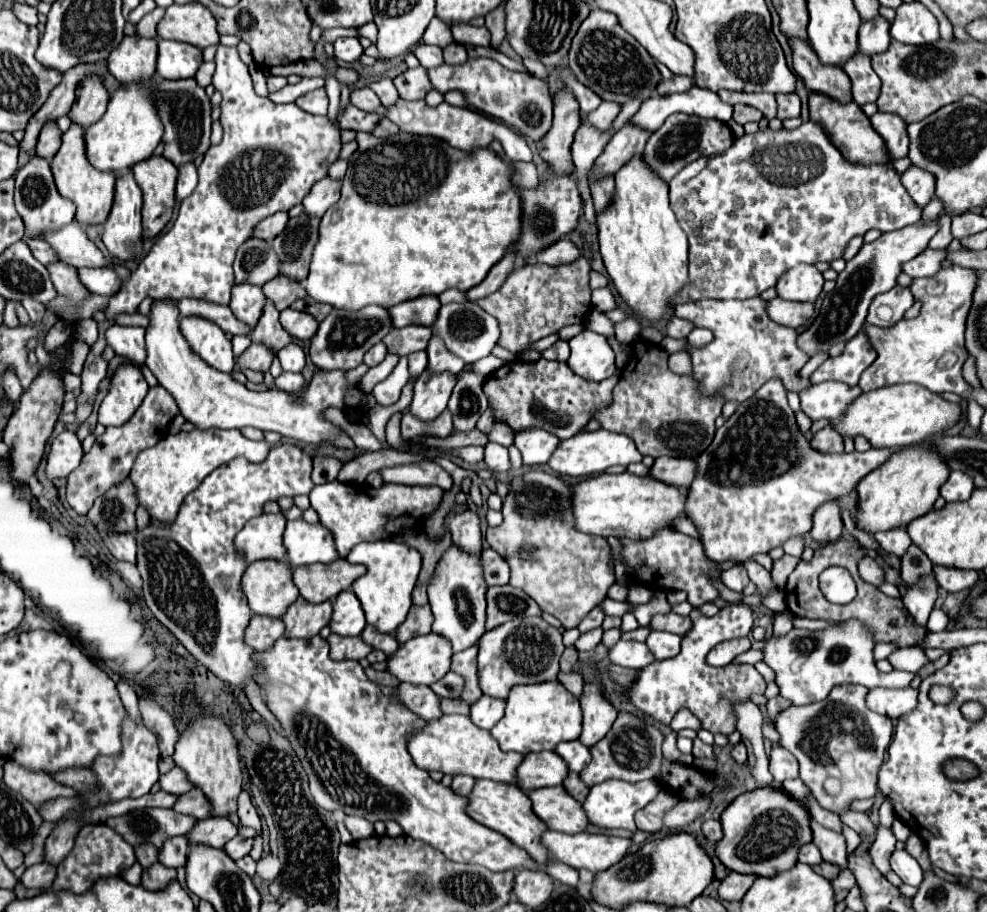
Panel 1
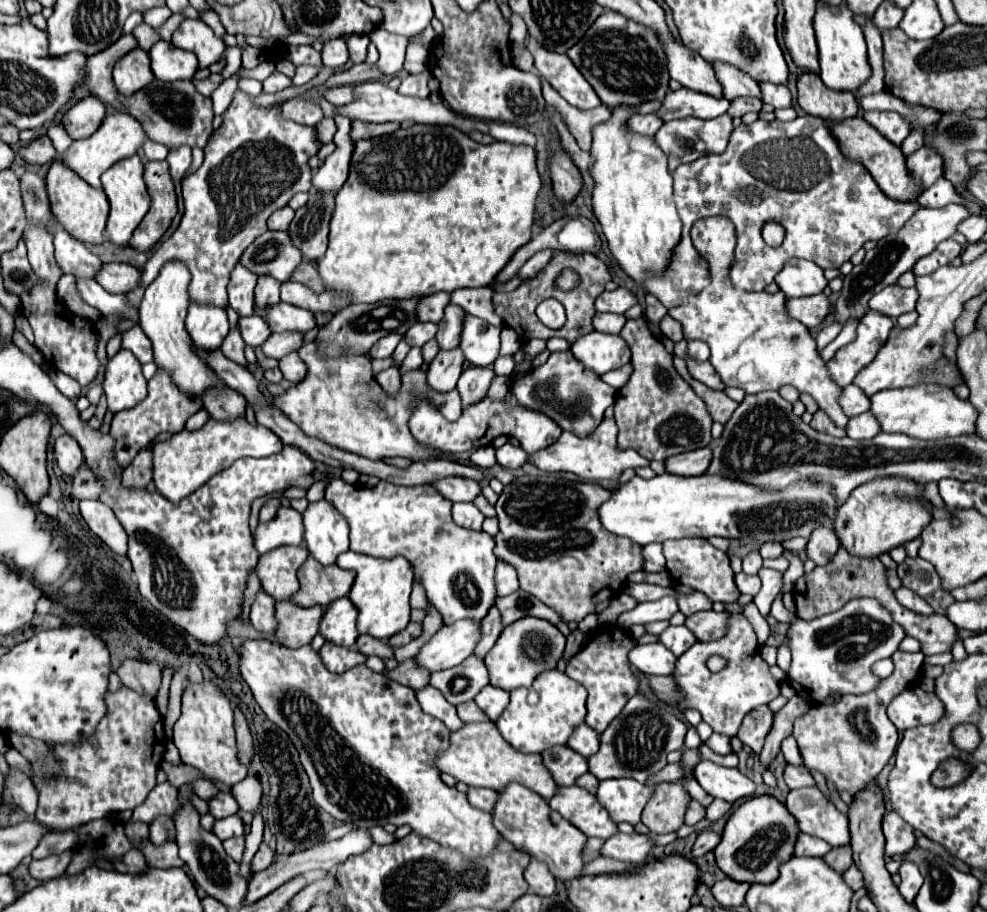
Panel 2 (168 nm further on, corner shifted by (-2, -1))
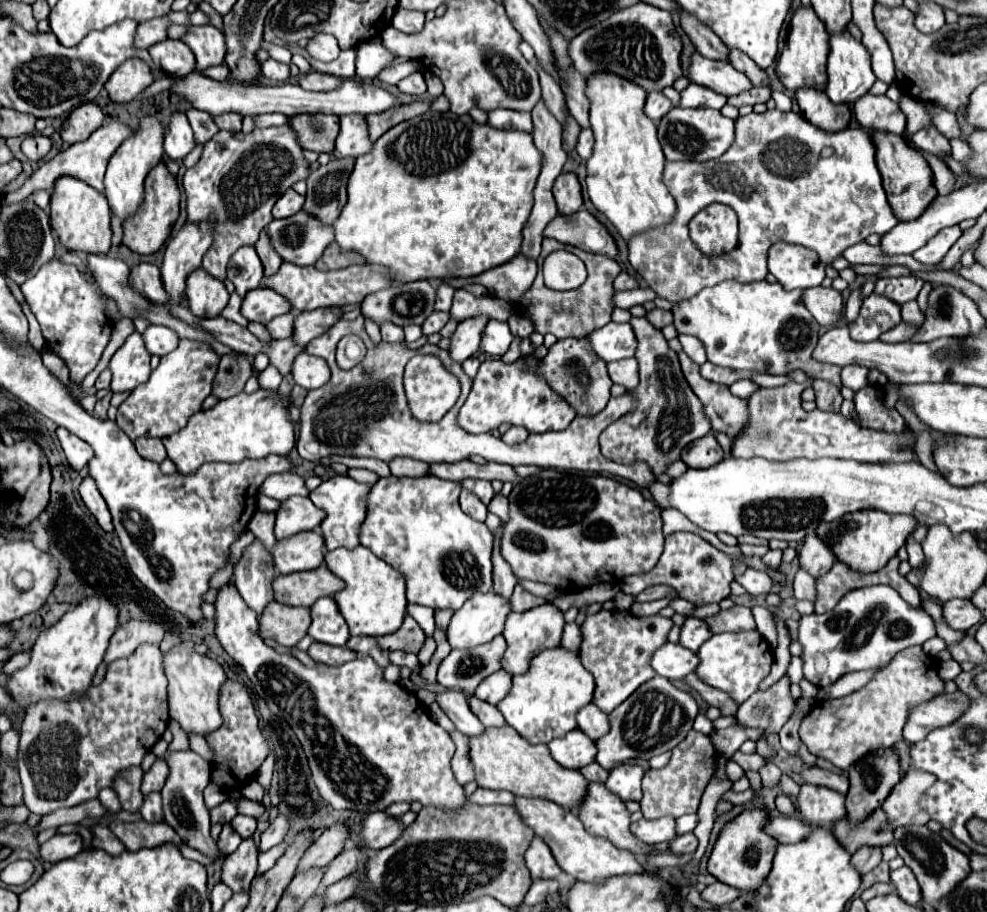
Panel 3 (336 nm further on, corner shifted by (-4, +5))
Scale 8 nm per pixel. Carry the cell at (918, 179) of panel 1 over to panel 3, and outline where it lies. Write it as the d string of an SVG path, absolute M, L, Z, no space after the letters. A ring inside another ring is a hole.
M928 127L928 129L918 131L918 133L912 137L912 143L914 143L918 149L922 149L922 151L926 151L926 153L932 153L932 155L936 155L936 157L944 157L944 155L948 155L948 153L952 151L950 141L948 141L942 133L938 133L936 127Z

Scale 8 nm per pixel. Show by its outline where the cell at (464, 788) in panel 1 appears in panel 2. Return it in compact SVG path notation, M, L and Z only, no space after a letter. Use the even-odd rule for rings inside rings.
M468 789L468 801L476 809L492 813L496 799L498 799L498 793L492 789Z

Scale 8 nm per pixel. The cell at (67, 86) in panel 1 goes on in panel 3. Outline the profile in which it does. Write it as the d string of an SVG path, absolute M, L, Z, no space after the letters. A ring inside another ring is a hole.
M158 17L158 19L150 19L146 23L140 23L134 35L134 47L138 49L148 49L150 45L166 39L166 29L168 29L170 21L166 17Z

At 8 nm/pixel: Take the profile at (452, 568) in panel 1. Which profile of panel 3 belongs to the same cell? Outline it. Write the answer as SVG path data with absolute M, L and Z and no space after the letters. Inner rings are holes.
M432 475L426 477L382 477L370 489L366 499L366 519L360 527L360 543L376 557L402 571L406 577L406 597L410 603L432 609L460 609L474 593L492 589L492 547L494 535L480 521L470 519L458 505L462 487L456 481L444 481Z

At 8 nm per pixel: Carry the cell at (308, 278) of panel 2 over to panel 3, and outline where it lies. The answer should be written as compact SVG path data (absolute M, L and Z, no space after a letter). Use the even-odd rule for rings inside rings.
M330 243L330 247L326 247L326 251L322 253L322 259L318 259L314 267L318 267L320 271L334 271L334 269L342 269L354 263L362 263L362 257L354 253L342 253L336 243Z

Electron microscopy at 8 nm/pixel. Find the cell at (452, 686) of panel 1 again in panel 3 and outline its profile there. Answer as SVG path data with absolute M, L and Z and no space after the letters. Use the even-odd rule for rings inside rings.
M502 635L494 637L486 645L450 651L450 655L438 667L438 683L442 687L458 687L474 695L480 681L500 669L500 657L504 651L506 641Z

